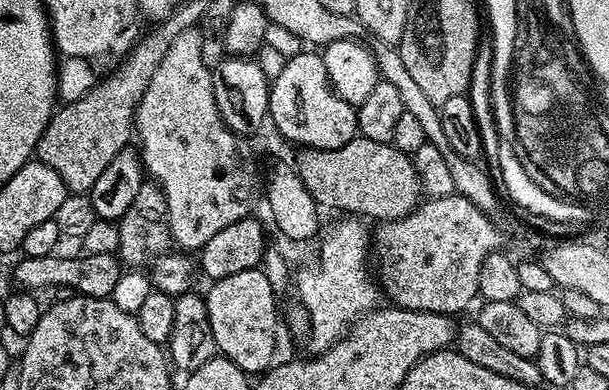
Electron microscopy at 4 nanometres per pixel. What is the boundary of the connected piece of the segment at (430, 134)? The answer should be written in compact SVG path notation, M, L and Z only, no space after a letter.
M370 37L367 45L373 51L373 57L377 59L378 75L383 81L392 84L399 91L399 96L403 99L403 108L407 112L411 112L411 116L415 116L415 121L422 126L426 143L439 148L439 152L443 152L443 160L447 160L447 169L451 172L451 184L454 191L463 195L467 200L471 200L471 204L475 204L475 208L479 208L483 213L490 216L496 215L496 210L503 206L503 202L497 197L484 165L478 164L472 158L459 156L459 152L455 152L451 148L451 144L447 144L447 135L443 132L443 120L438 103L427 100L427 95L419 88L417 81L411 77L411 72L407 72L400 49L397 46L387 44L381 38L375 37Z

